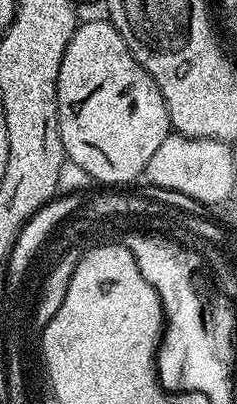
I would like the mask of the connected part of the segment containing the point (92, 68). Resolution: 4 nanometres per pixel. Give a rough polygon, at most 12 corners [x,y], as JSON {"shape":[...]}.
{"shape":[[108,20],[58,77],[63,155],[141,179],[172,133],[160,88]]}

